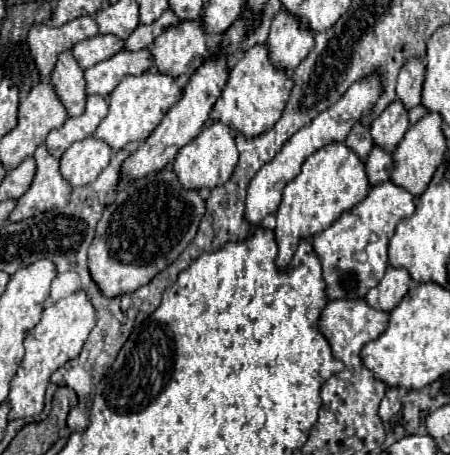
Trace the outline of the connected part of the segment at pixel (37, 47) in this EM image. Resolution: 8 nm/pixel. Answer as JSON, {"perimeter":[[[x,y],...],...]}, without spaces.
{"perimeter":[[[78,17],[62,27],[52,25],[32,25],[28,31],[30,53],[36,61],[36,67],[42,77],[48,77],[54,71],[56,59],[62,51],[72,49],[78,41],[98,35],[98,25],[94,17]]]}

